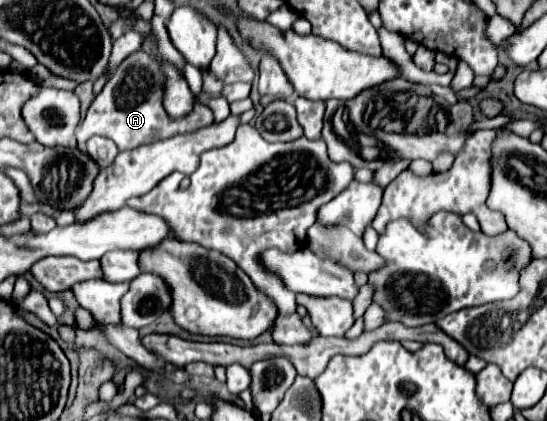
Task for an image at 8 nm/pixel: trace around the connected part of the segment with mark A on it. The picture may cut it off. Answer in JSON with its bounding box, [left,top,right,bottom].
[77,50,213,152]

